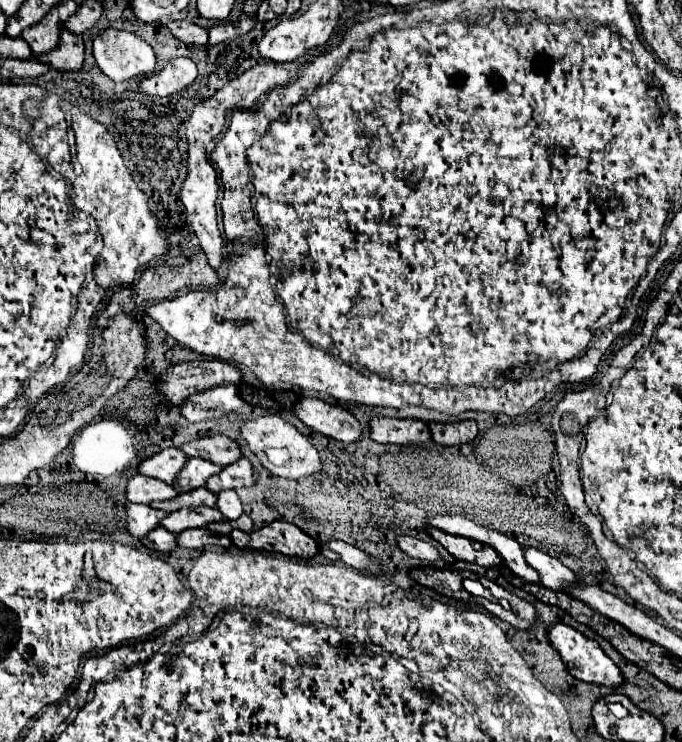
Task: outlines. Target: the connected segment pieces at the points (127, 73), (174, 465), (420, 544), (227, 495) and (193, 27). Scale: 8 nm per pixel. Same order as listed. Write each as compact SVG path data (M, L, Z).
M116 28L102 30L92 42L98 68L114 82L148 76L156 70L154 50L136 34Z
M166 448L166 450L160 450L158 454L142 460L138 464L138 472L164 480L166 484L172 484L176 480L176 474L186 464L186 460L188 460L186 454L180 452L178 448Z
M398 536L396 542L398 542L398 548L412 558L418 558L422 562L438 560L438 550L430 542L424 542L424 540L418 540L412 536Z
M234 490L218 492L218 506L216 506L226 520L236 520L242 514L242 502Z
M174 20L174 22L168 22L168 30L178 38L182 40L184 44L206 44L208 42L208 32L204 28L200 28L198 24L192 24L192 22L186 22L186 20Z

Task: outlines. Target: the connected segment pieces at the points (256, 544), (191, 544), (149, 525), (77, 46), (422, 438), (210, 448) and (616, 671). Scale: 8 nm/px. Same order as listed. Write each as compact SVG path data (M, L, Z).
M282 520L270 522L268 526L258 528L250 534L252 534L250 548L256 548L256 550L278 552L278 554L298 556L298 558L312 558L318 552L316 540L304 534L298 526Z
M192 528L192 530L180 532L176 536L176 542L182 548L206 548L206 546L216 546L218 538L220 536L208 532L206 528Z
M126 502L126 532L130 536L142 538L150 530L154 530L164 516L166 516L166 512L154 510L154 508L146 506L146 504L130 504L130 502Z
M62 28L58 46L46 54L38 54L36 60L50 64L56 70L80 70L84 60L82 36L66 32L66 28Z
M372 418L370 438L382 444L412 444L428 442L430 430L426 422L414 418Z
M224 434L198 438L192 444L200 454L204 454L206 460L210 460L210 462L214 462L218 466L228 466L234 460L242 458L238 444L234 440L230 440L228 436L224 436Z
M554 624L548 630L550 646L560 654L566 670L590 684L604 684L618 688L622 684L620 668L602 652L598 642L586 638L566 624Z

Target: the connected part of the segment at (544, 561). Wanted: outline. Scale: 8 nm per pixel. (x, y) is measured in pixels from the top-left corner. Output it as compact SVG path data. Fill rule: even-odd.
M524 546L526 562L540 574L540 582L550 590L568 590L570 584L576 584L576 576L570 568L566 568L560 560L548 556L546 552Z

